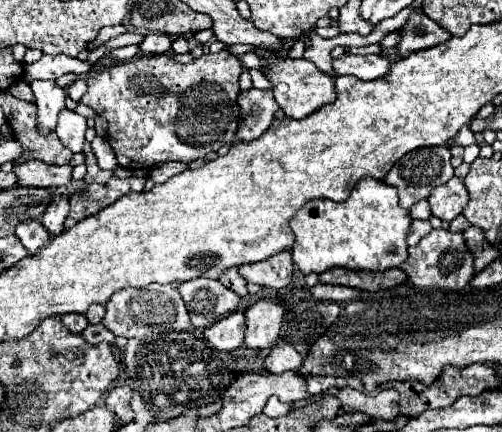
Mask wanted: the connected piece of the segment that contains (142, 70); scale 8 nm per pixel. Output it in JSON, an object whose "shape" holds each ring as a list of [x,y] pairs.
{"shape":[[[226,49],[192,63],[178,63],[172,55],[142,55],[86,79],[88,91],[80,101],[108,121],[106,139],[120,167],[152,169],[164,161],[192,163],[234,141],[240,121],[236,105],[240,71],[238,57]]]}

